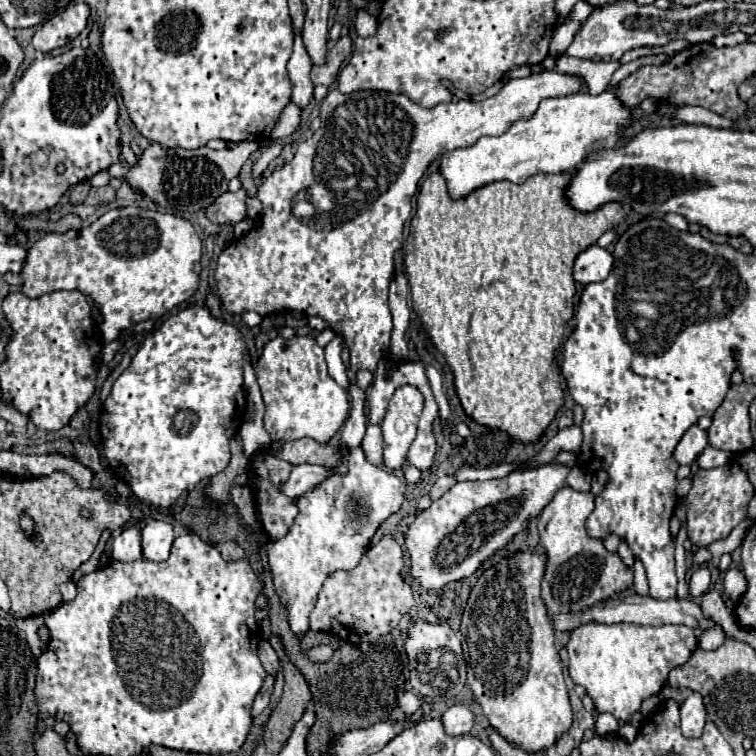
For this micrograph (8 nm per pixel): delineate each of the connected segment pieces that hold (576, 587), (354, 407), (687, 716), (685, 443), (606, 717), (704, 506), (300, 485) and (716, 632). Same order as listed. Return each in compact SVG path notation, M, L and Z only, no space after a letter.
M563 486L539 514L539 546L547 554L541 598L549 614L579 612L627 590L633 582L633 570L621 562L619 554L607 552L603 542L595 542L585 532L585 520L593 510L593 500L595 496L591 492L577 492Z
M343 342L343 364L347 370L347 378L349 378L349 396L351 396L351 414L343 426L343 434L341 434L341 444L347 448L355 448L361 444L363 436L365 436L365 428L367 428L367 416L365 416L365 390L357 386L357 378L355 372L349 366L349 350L347 344Z
M689 692L681 704L681 732L685 738L699 738L705 726L705 710L699 694Z
M697 424L691 426L683 438L679 440L677 448L675 448L675 460L679 464L693 464L697 460L697 456L709 446L709 436L707 436L707 430L699 428Z
M609 713L599 714L595 722L595 732L598 735L614 734L619 730L617 719Z
M729 462L721 468L711 470L697 470L693 476L693 488L687 494L687 536L695 548L707 548L709 544L723 540L729 532L747 516L747 504L755 488L747 480L747 474L741 470L737 462Z
M295 466L291 470L291 476L279 488L285 496L299 498L299 494L311 490L311 486L315 486L315 482L321 482L323 478L327 478L327 470L323 470L321 466Z
M719 624L703 630L701 638L699 638L699 648L703 650L717 650L721 644L723 644L723 638L725 638L725 632Z

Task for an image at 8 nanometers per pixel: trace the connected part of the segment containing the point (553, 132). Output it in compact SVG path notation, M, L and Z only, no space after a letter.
M615 88L599 96L571 94L541 100L531 118L511 124L501 136L483 136L469 148L451 150L441 156L441 174L451 200L463 200L477 188L491 182L525 182L529 176L547 172L561 174L575 170L593 148L611 148L619 142L619 128L629 122L629 110L617 100Z

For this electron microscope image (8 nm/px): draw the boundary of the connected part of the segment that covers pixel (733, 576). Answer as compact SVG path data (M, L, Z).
M727 570L723 584L725 584L725 594L733 602L739 602L739 598L743 596L743 590L747 588L747 582L743 578L743 572L739 572L739 570Z

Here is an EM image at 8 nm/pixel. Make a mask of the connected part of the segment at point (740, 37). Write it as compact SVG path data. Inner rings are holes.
M733 32L733 34L715 36L713 44L715 46L735 46L735 44L741 44L741 42L747 42L747 40L749 40L749 34L745 34L745 32Z

